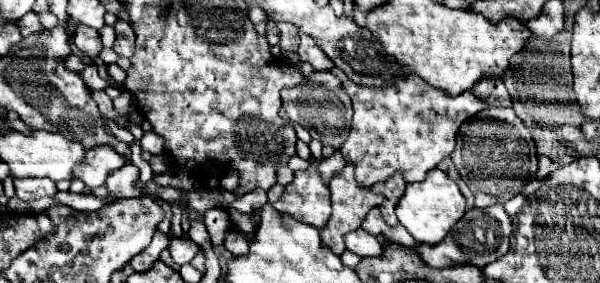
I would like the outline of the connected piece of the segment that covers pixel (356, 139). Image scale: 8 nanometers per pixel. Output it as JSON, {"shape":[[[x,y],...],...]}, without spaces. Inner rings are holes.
{"shape":[[[337,67],[331,73],[341,79],[343,89],[353,101],[355,113],[351,133],[339,151],[347,163],[355,165],[355,179],[361,187],[373,187],[379,181],[387,181],[395,171],[403,173],[405,183],[425,179],[427,171],[435,169],[453,153],[459,127],[469,117],[475,117],[485,105],[471,91],[459,97],[441,95],[441,91],[433,91],[433,87],[425,85],[423,79],[415,75],[403,79],[403,83],[395,87],[367,89],[355,85]]]}

